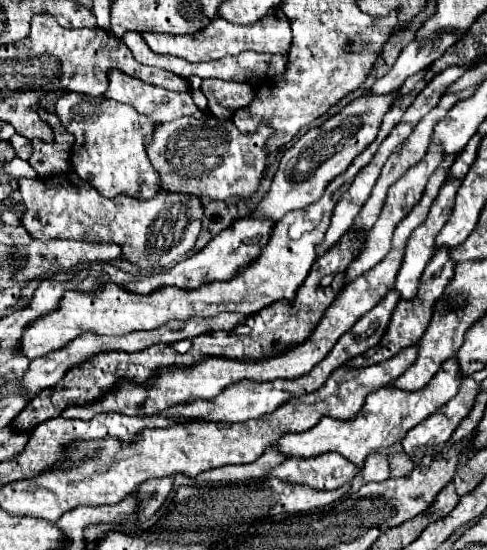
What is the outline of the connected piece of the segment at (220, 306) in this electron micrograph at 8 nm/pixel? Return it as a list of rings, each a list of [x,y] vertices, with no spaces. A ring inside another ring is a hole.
[[[422,70],[422,72],[410,76],[404,82],[404,86],[398,90],[398,100],[394,102],[394,106],[390,108],[390,112],[382,120],[382,128],[380,128],[376,140],[360,156],[354,158],[354,162],[348,166],[348,170],[344,174],[340,174],[336,180],[332,180],[328,184],[320,202],[314,202],[312,206],[308,206],[304,210],[286,214],[276,224],[276,228],[272,232],[272,238],[266,244],[266,248],[262,250],[260,258],[254,260],[246,270],[236,274],[232,280],[204,284],[198,290],[180,290],[180,288],[168,286],[168,288],[156,290],[154,294],[148,294],[148,296],[132,294],[132,292],[128,292],[120,286],[114,286],[114,284],[98,286],[96,292],[92,292],[92,294],[66,292],[64,298],[60,300],[60,308],[56,312],[46,314],[44,318],[36,320],[34,324],[30,324],[24,330],[24,338],[22,338],[24,354],[32,360],[32,358],[40,358],[44,354],[50,354],[52,350],[62,350],[64,346],[68,346],[68,342],[72,342],[74,338],[78,338],[84,332],[94,332],[94,334],[100,334],[100,336],[124,336],[124,334],[130,334],[130,332],[136,332],[136,330],[152,330],[152,328],[164,326],[170,320],[188,320],[188,318],[194,318],[194,316],[204,316],[206,318],[206,316],[218,316],[220,312],[236,312],[236,314],[252,316],[258,310],[262,310],[264,306],[270,306],[272,302],[278,302],[278,300],[290,300],[292,302],[292,298],[296,298],[296,290],[304,284],[304,278],[308,276],[312,264],[318,258],[316,248],[324,240],[324,234],[330,226],[330,218],[332,218],[332,210],[334,210],[336,202],[350,188],[356,174],[372,160],[372,156],[376,154],[382,140],[400,122],[400,118],[404,116],[408,106],[418,96],[418,90],[424,88],[430,82],[430,80],[426,80],[426,72],[428,70]],[[302,218],[306,222],[314,222],[314,224],[308,230],[304,230],[298,240],[290,240],[288,228],[296,220],[302,220]]]

